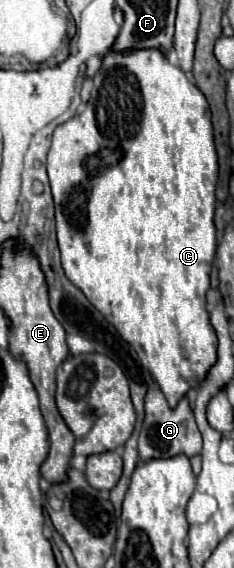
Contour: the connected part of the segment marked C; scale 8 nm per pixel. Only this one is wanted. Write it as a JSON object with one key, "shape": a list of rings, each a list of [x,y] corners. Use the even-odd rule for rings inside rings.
{"shape":[[[131,48],[131,50],[107,50],[103,54],[103,62],[99,68],[99,74],[93,78],[93,92],[89,102],[85,104],[85,110],[65,124],[57,126],[53,132],[53,144],[47,156],[47,174],[53,190],[55,200],[55,220],[57,220],[57,240],[61,250],[61,264],[65,270],[65,276],[87,296],[87,300],[105,316],[105,320],[115,326],[115,330],[121,334],[125,342],[133,350],[137,350],[137,356],[141,364],[151,372],[157,386],[165,394],[171,408],[179,402],[183,394],[191,386],[197,386],[199,380],[205,378],[211,364],[215,364],[215,352],[217,352],[217,340],[215,330],[209,324],[209,314],[205,310],[205,292],[209,290],[209,272],[215,258],[217,238],[215,238],[215,184],[217,184],[217,152],[213,146],[213,128],[211,128],[211,110],[207,120],[207,100],[203,92],[191,84],[185,76],[185,72],[179,66],[169,64],[167,56],[157,48]]]}

